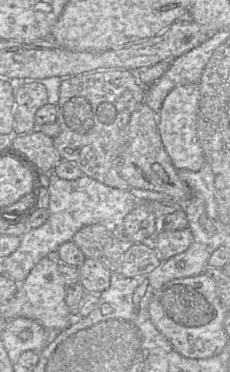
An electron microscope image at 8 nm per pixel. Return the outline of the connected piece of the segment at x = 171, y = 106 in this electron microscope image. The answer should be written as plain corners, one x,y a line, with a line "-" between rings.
199,83
174,87
165,97
158,114
158,130
171,161
176,169
198,171
206,162
197,137
199,110

